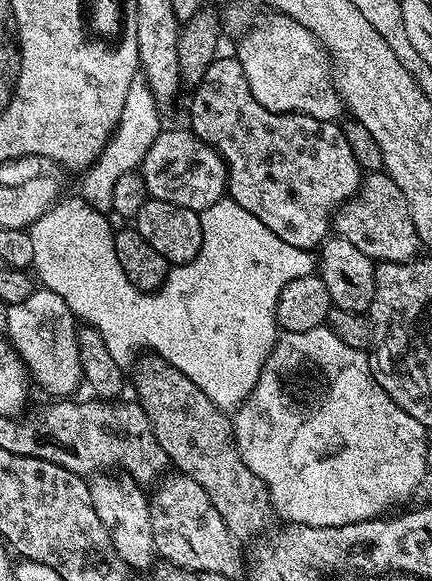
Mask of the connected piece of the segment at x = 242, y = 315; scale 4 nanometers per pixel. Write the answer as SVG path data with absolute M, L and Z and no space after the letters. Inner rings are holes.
M61 197L27 229L34 249L31 267L44 290L59 293L82 324L95 328L117 363L132 364L135 359L133 351L158 355L179 369L183 377L191 377L191 381L195 381L217 407L229 413L240 407L251 389L255 389L259 377L265 372L265 362L277 344L277 302L279 293L283 293L283 285L295 281L295 277L314 274L315 255L312 250L287 245L287 241L264 227L259 217L247 213L243 205L228 197L200 212L200 217L203 245L197 256L190 263L176 264L161 280L157 290L141 291L127 281L127 273L123 273L123 265L119 265L115 257L114 228L105 227L106 216L91 209L91 205L79 197Z

